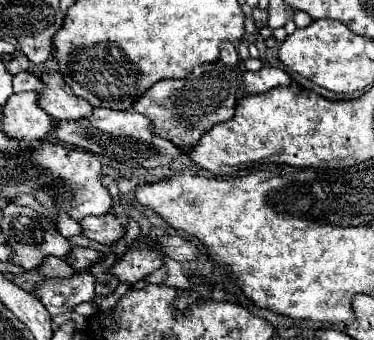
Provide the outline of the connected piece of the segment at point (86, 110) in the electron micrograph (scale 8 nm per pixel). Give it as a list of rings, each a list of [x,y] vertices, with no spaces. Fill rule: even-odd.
[[[41,72],[45,90],[39,94],[39,106],[55,120],[83,120],[93,114],[93,106],[75,96],[59,72]]]

